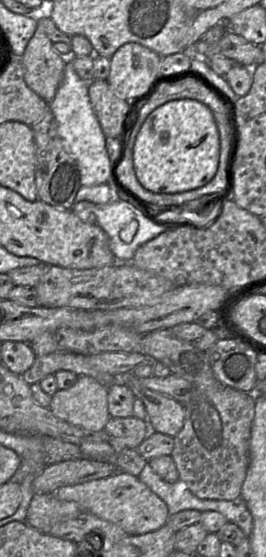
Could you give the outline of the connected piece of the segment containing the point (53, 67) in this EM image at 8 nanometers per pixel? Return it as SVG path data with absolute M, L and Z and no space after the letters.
M37 25L22 56L26 85L48 104L62 81L66 63L52 45L42 26Z

